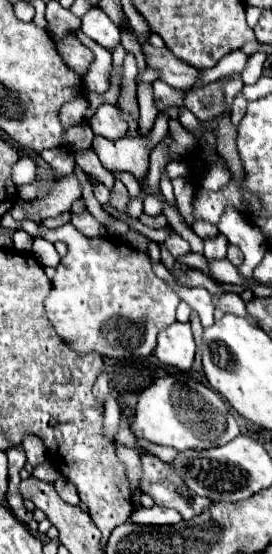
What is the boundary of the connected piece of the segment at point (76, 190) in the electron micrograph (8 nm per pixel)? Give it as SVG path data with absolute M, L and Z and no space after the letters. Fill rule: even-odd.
M74 174L62 178L56 182L56 186L50 190L50 194L46 198L37 198L33 201L24 202L26 218L34 220L36 216L40 220L70 212L70 206L74 200L78 200L82 196L82 188L80 182L76 180Z

